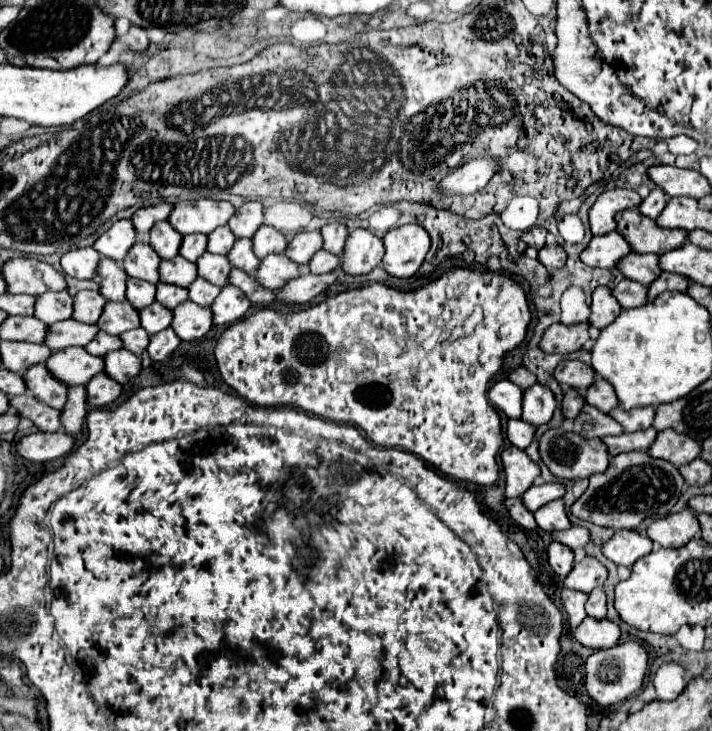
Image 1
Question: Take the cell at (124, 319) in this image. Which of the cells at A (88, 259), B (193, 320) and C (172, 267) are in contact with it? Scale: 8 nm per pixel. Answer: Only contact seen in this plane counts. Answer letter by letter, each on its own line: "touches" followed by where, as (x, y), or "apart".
A: apart
B: apart
C: apart

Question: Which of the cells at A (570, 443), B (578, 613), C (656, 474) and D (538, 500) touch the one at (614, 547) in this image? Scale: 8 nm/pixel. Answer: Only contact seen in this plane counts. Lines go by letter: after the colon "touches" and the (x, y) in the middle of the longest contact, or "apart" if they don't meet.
A: apart
B: apart
C: touches (625, 528)
D: apart

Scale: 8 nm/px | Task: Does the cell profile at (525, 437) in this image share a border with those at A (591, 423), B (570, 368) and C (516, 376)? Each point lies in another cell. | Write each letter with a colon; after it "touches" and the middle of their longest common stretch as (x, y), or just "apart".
A: apart
B: apart
C: apart

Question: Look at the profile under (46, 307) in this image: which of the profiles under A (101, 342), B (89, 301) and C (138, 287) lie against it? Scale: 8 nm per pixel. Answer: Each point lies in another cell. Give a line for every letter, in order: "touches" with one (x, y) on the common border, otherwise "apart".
A: apart
B: touches (72, 307)
C: apart

